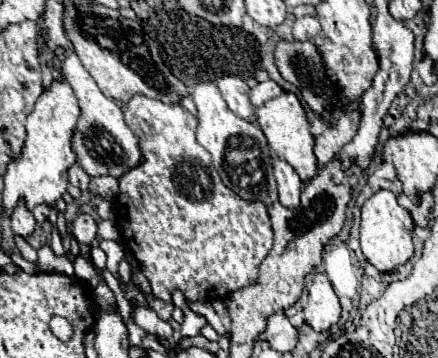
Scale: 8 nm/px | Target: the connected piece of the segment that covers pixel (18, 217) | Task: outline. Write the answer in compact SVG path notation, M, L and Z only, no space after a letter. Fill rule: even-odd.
M20 198L20 202L12 210L12 232L26 238L28 234L34 232L34 228L36 228L36 220L34 220L32 212L24 206L24 200Z

